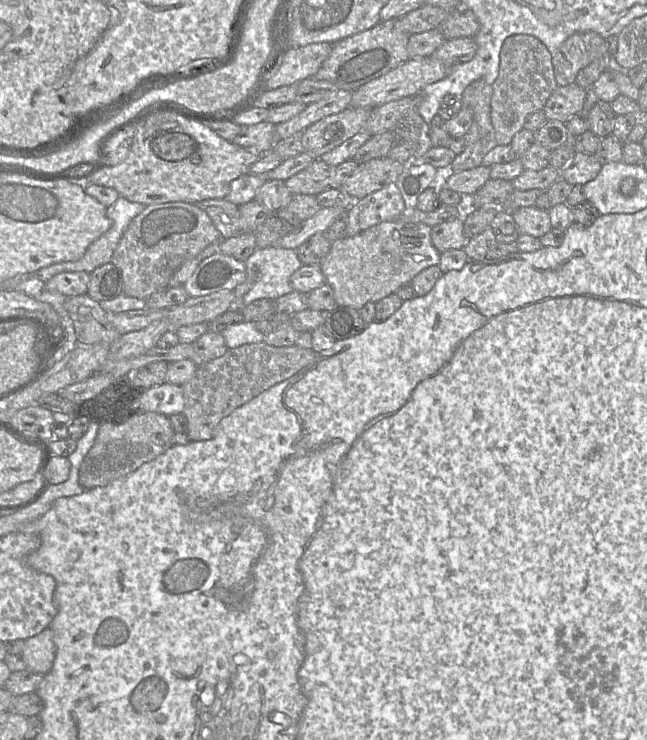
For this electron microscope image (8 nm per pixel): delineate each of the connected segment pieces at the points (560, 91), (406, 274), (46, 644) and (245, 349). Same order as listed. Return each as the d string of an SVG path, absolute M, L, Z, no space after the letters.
M573 82L559 86L548 98L543 111L549 120L566 122L572 116L583 110L586 89Z
M397 219L379 223L357 235L344 236L332 242L330 251L321 263L325 281L333 291L338 306L361 309L368 302L378 302L396 292L404 284L411 283L414 277L424 269L438 265L441 253L431 239L432 228L424 223L411 223Z
M50 627L24 641L22 659L26 669L46 675L52 669L56 657L56 645Z
M258 342L228 349L221 357L199 365L192 378L181 385L184 394L183 414L188 421L187 434L191 442L212 439L225 417L272 386L308 368L317 355L312 348L296 345L275 347Z

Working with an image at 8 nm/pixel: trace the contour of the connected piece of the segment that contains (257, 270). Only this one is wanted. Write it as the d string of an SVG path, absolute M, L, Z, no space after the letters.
M271 246L254 252L254 284L242 305L266 298L275 300L293 291L290 278L302 263L295 249Z

